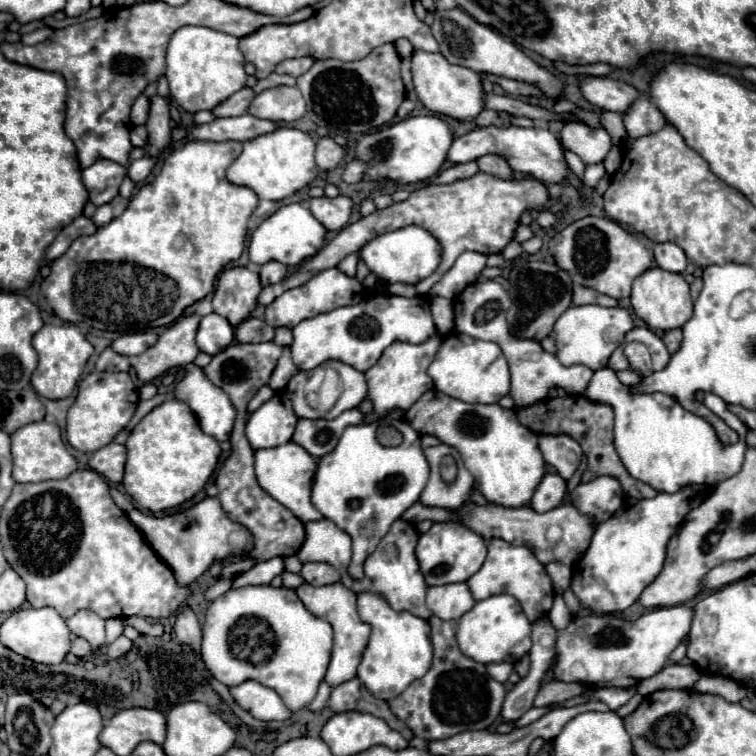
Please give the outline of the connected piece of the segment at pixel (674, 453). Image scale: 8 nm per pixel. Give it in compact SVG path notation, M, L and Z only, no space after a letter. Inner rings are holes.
M611 368L593 372L593 380L589 382L585 396L593 402L607 402L613 406L615 446L623 466L633 478L643 480L657 492L673 494L685 486L691 486L691 482L715 486L721 480L737 474L743 466L743 456L747 450L745 434L749 428L737 416L727 422L733 422L733 430L739 434L739 442L723 444L707 418L685 410L679 402L661 392L633 392L629 386L619 382L615 370Z

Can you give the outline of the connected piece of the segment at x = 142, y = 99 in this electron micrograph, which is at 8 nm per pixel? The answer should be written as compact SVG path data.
M141 94L141 96L135 100L135 104L133 104L133 108L131 108L131 122L133 122L135 126L147 122L149 104L151 104L151 98L145 96L145 94Z

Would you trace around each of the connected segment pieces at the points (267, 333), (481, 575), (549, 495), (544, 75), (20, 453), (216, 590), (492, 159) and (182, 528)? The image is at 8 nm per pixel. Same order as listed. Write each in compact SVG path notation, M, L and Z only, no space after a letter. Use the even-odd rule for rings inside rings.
M247 318L235 328L235 340L237 342L269 342L273 340L275 330L259 318Z
M499 538L489 540L487 550L489 552L487 552L483 566L467 580L467 586L473 594L473 598L485 600L489 596L497 594L497 586L505 586L505 592L519 600L523 612L527 614L527 618L531 622L535 622L539 616L547 614L551 610L555 590L553 590L553 582L551 582L549 574L545 572L545 566L533 556L533 552L525 546L513 546L513 544L499 540Z
M545 474L541 484L535 490L535 496L531 500L531 508L537 512L547 512L551 508L557 508L563 502L567 490L567 482L557 474Z
M433 8L431 12L435 18L431 24L433 36L441 46L441 54L449 62L471 68L475 72L485 72L485 74L493 74L493 76L503 76L503 78L513 78L513 80L521 80L527 84L535 84L549 98L563 96L563 84L553 74L549 74L545 68L541 68L537 62L533 62L525 52L521 52L505 36L501 36L493 28L483 26L477 20L473 20L465 10L461 10L461 8L453 8L453 10Z
M33 422L11 434L13 454L13 478L15 482L43 482L53 478L65 478L77 470L75 456L69 454L61 440L61 428L55 422Z
M221 578L221 580L217 580L217 582L207 590L205 598L207 598L207 600L215 600L217 596L225 594L229 588L231 588L231 578Z
M493 154L483 156L483 158L477 160L477 164L479 164L481 172L485 172L485 174L489 174L489 176L493 176L493 178L513 180L513 170L511 170L509 164L507 164L503 158L499 158L499 156L493 156Z
M205 498L177 514L151 516L131 510L127 516L143 532L145 540L159 554L159 558L173 570L179 584L195 582L215 560L225 560L237 550L239 556L247 556L253 550L253 534L243 524L229 520L217 498Z

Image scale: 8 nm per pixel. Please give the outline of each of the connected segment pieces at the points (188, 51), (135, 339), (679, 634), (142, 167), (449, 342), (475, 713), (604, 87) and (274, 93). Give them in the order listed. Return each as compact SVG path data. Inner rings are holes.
M185 26L179 28L169 40L167 48L167 80L173 100L187 112L195 114L201 110L213 110L217 104L225 102L231 94L245 86L245 58L239 50L239 40L235 36L201 28Z
M143 332L143 334L125 334L121 338L117 338L111 348L117 352L117 354L123 354L123 356L137 356L141 352L145 352L145 348L153 346L157 342L157 334L151 334L151 332Z
M689 606L655 608L651 612L645 612L633 622L625 622L617 614L575 616L571 624L565 630L559 630L557 634L557 662L553 668L553 676L561 682L579 682L583 686L593 686L593 688L605 688L605 686L631 688L639 680L649 678L667 666L669 654L687 638L691 622L693 622L693 608Z
M139 158L139 160L135 160L133 164L129 164L129 168L127 168L127 176L133 180L133 182L141 182L141 180L145 180L147 176L149 176L149 172L153 170L153 166L155 166L155 162L157 162L157 158Z
M457 332L443 338L443 344L427 372L439 392L469 404L493 404L509 394L509 366L501 348L493 342L475 340Z
M431 616L429 624L431 642L435 648L433 664L421 680L411 682L411 686L403 694L389 702L391 712L399 720L403 720L415 736L425 740L441 740L465 730L489 728L501 712L501 704L507 692L505 686L493 680L483 664L461 654L455 642L455 628L451 622Z
M585 78L581 82L581 92L593 106L617 114L625 114L625 108L629 108L633 100L641 98L635 86L609 78Z
M277 86L257 94L249 106L249 114L273 122L293 122L305 114L305 100L297 86Z

